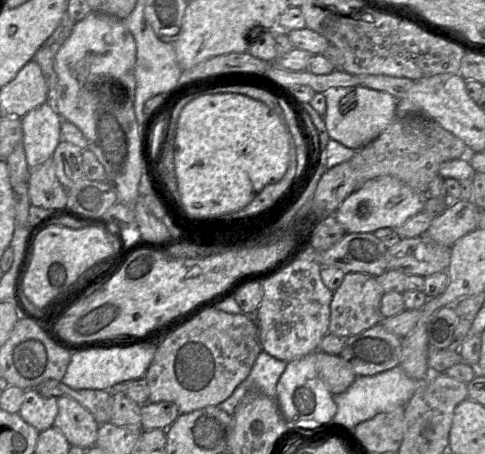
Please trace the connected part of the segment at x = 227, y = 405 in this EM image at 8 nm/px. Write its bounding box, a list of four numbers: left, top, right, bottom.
[219,351,287,415]

